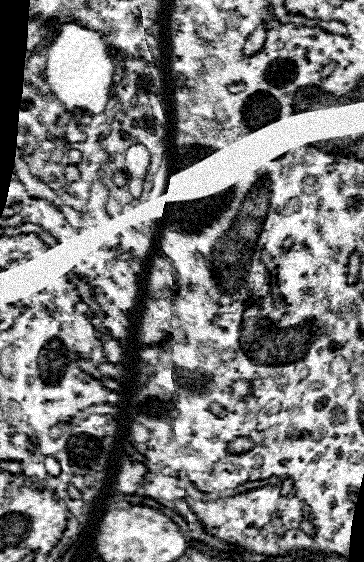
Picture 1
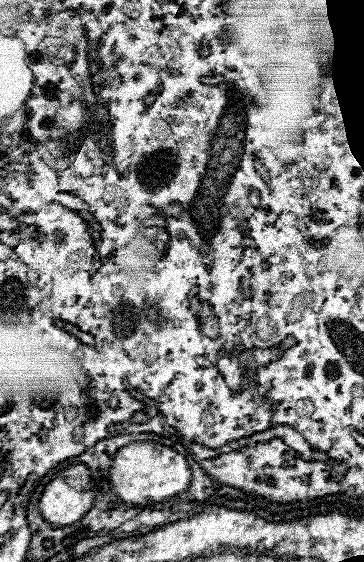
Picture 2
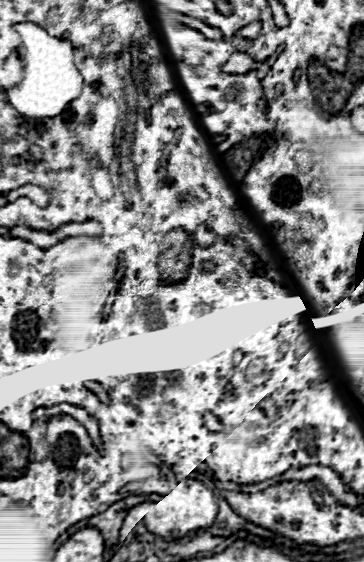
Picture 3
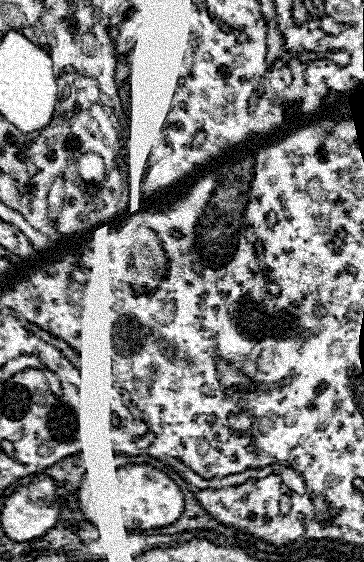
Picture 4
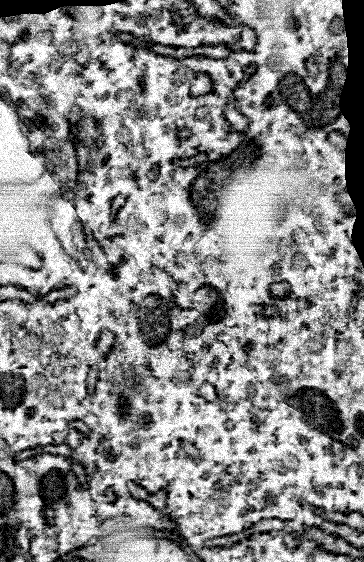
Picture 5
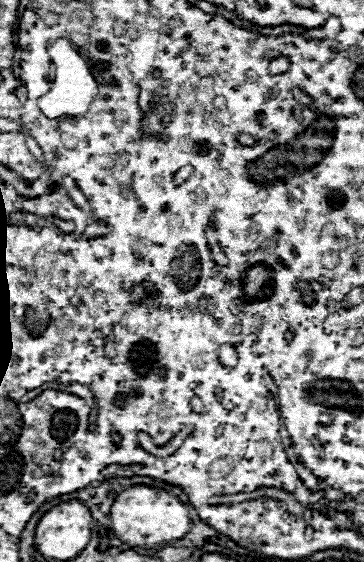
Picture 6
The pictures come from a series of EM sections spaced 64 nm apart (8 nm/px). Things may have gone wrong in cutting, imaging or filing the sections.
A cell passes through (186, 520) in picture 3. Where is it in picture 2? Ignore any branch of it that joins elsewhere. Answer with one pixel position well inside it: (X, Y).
(143, 474)

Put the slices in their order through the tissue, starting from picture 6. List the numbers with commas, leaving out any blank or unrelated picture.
6, 5, 3, 2, 4, 1

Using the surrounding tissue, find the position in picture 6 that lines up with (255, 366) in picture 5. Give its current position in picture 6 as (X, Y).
(296, 353)

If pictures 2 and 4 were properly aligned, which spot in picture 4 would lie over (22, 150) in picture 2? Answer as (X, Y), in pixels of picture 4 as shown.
(46, 172)

